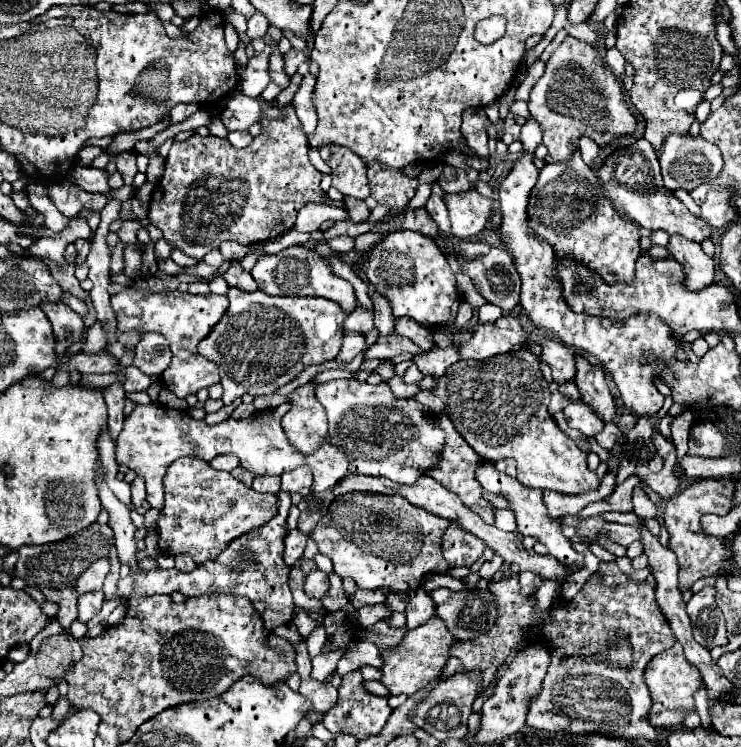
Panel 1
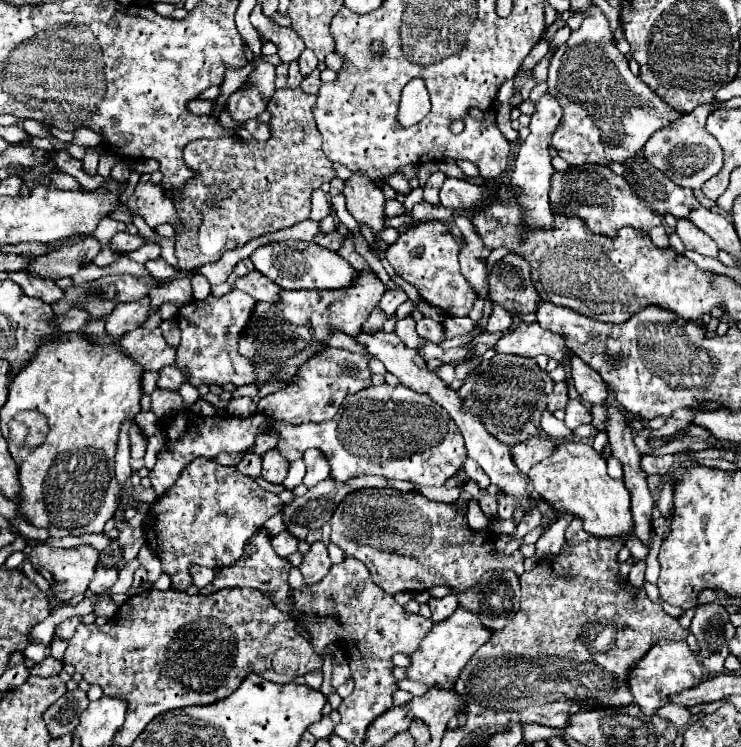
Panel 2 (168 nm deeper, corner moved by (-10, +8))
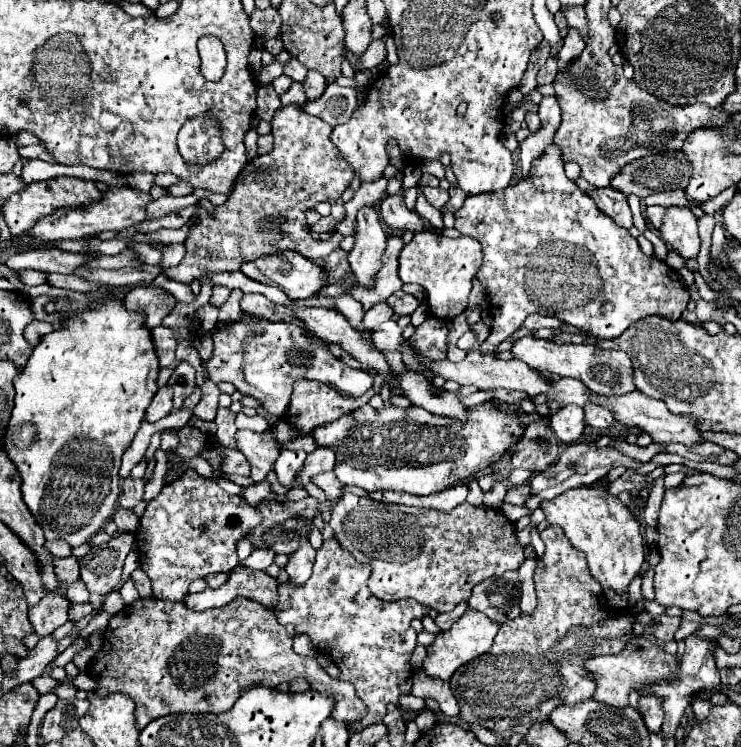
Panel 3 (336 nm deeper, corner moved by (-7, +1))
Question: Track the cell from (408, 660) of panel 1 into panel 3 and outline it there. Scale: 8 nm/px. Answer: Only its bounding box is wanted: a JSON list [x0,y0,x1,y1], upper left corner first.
[423,609,499,681]

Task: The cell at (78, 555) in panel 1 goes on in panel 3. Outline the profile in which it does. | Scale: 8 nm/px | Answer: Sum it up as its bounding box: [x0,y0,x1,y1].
[1,637,57,693]

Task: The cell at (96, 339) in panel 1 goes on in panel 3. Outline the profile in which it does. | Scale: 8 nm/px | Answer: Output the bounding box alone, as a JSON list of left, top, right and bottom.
[125,285,177,329]

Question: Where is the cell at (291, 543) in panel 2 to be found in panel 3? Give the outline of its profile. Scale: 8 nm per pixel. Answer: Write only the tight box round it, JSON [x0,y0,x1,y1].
[239,551,275,571]

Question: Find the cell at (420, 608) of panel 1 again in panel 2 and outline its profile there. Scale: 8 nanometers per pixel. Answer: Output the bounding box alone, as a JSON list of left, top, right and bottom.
[428,594,458,622]

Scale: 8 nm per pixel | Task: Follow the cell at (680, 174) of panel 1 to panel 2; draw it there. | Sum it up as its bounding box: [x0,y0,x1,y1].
[644,102,724,190]

